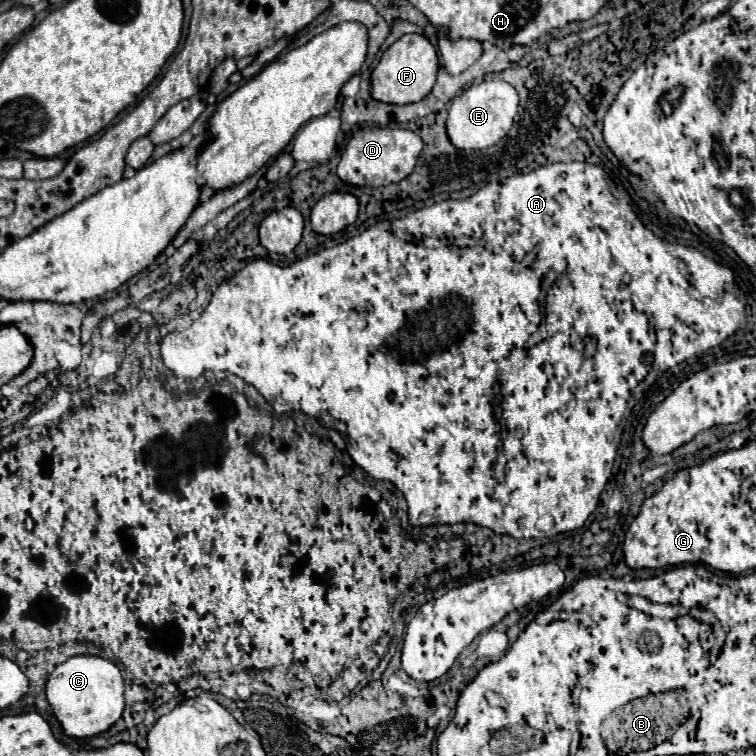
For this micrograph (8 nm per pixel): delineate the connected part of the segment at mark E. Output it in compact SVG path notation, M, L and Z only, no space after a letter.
M486 78L480 84L468 86L468 90L460 92L448 110L448 138L460 150L482 150L492 144L498 144L508 130L512 128L514 116L518 112L518 92L514 86L500 78Z

